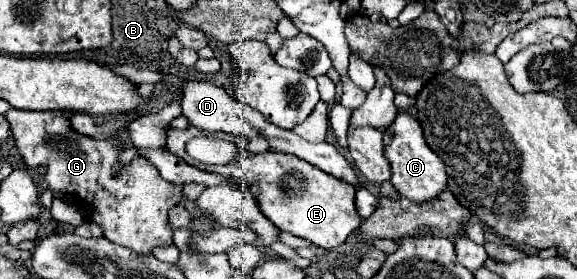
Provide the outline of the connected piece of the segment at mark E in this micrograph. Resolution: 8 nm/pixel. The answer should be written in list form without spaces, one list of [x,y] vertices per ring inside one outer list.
[[[169,128],[167,134],[167,150],[179,158],[183,158],[187,164],[207,170],[207,172],[219,172],[225,176],[233,176],[239,180],[239,184],[255,196],[255,200],[261,206],[261,212],[279,228],[285,232],[291,232],[293,236],[305,238],[315,246],[321,248],[337,248],[341,246],[347,236],[359,230],[363,218],[357,212],[355,206],[355,194],[357,188],[349,182],[337,180],[335,176],[329,176],[327,172],[321,172],[313,164],[293,156],[293,154],[277,154],[277,152],[263,152],[263,154],[253,154],[245,146],[249,140],[245,136],[235,136],[235,134],[225,134],[225,132],[211,132],[213,138],[223,138],[227,142],[233,142],[239,148],[239,154],[225,166],[209,166],[201,164],[195,158],[191,158],[185,150],[185,144],[195,138],[195,136],[205,136],[205,132],[197,128],[187,128],[187,130],[173,130]]]

